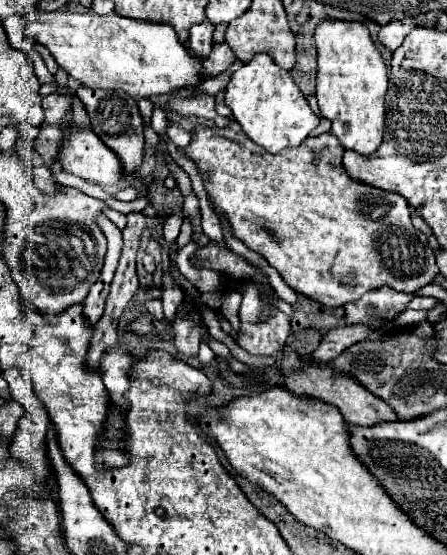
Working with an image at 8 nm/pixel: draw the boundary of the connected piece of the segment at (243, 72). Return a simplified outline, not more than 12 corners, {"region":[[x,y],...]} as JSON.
{"region":[[269,54],[231,76],[225,102],[267,152],[321,122]]}

